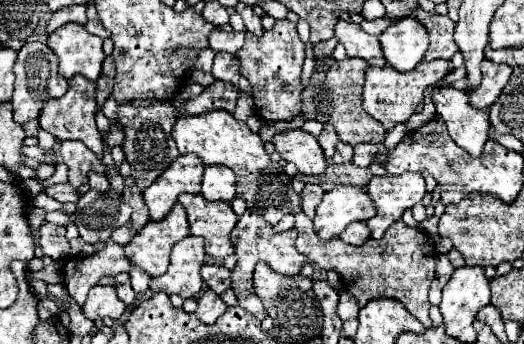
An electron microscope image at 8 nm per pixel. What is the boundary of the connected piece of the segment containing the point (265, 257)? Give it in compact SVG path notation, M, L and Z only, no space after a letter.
M248 209L240 219L238 223L234 225L232 233L230 233L230 239L232 239L232 245L234 245L234 253L238 257L238 263L236 267L232 269L232 289L238 297L238 305L244 307L246 311L250 311L254 317L258 317L260 321L266 317L266 309L262 307L262 301L260 297L256 295L254 291L254 283L252 283L252 273L254 273L254 267L256 263L264 261L268 263L276 273L280 275L298 275L302 271L302 267L308 263L308 257L304 257L302 253L298 253L294 241L296 241L296 229L290 229L290 231L284 231L284 233L274 233L272 231L272 225L268 221L264 221L254 209Z

